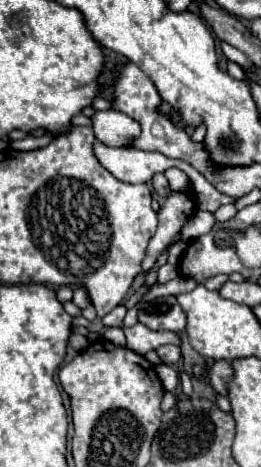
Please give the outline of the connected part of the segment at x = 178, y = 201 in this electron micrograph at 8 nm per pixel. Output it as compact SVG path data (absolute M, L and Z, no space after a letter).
M170 193L168 195L168 199L164 201L164 205L158 211L158 219L160 219L158 231L150 239L146 257L142 261L144 271L148 271L156 263L158 255L162 253L162 249L170 243L170 239L176 233L180 233L180 229L188 221L188 217L192 217L194 209L196 209L194 201L192 201L192 197L188 193Z

